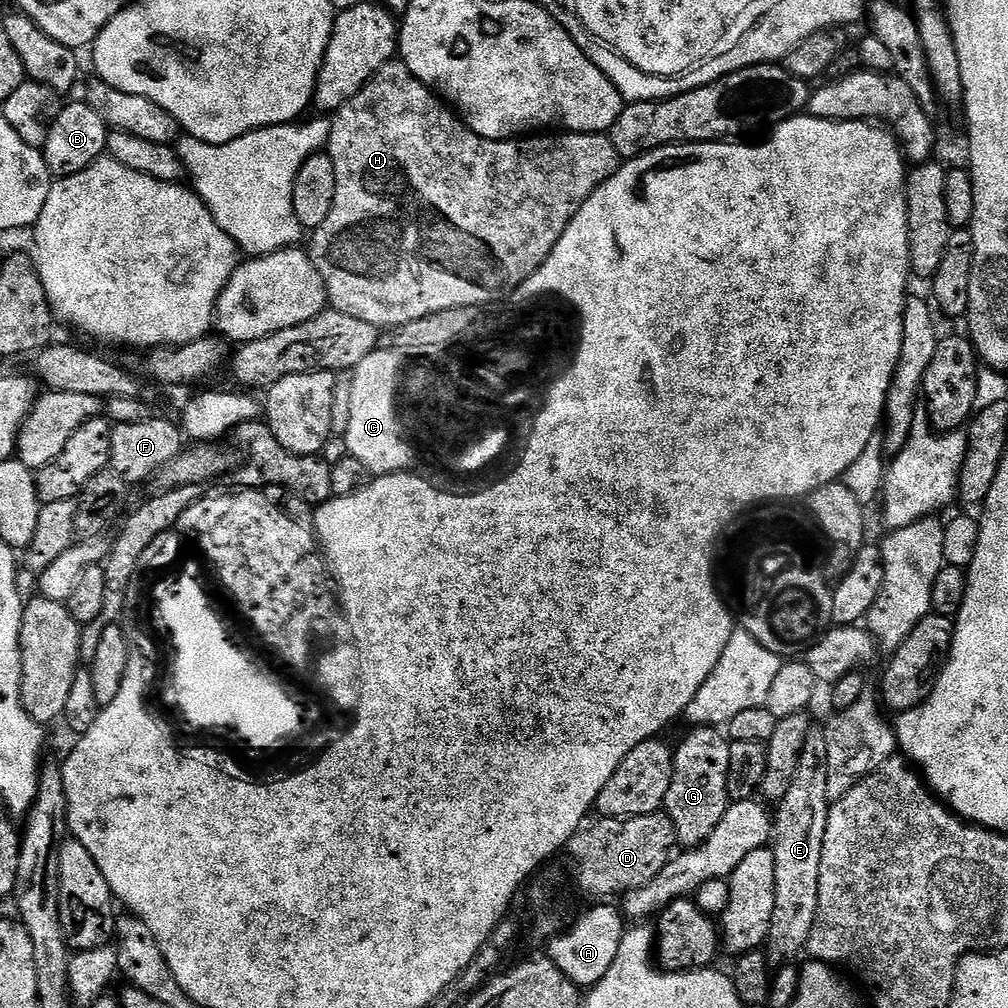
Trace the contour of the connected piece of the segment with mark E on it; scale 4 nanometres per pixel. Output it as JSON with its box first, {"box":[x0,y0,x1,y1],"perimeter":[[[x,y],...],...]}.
{"box":[766,727,830,965],"perimeter":[[[809,727],[802,755],[786,798],[774,808],[770,847],[774,854],[774,918],[766,945],[769,965],[784,964],[808,947],[818,910],[818,874],[822,870],[822,842],[830,799],[827,794],[826,736],[823,727]]]}

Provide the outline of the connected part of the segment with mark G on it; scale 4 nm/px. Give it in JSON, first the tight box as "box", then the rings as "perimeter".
{"box":[662,726,730,848],"perimeter":[[[696,726],[690,731],[675,749],[671,782],[662,805],[675,828],[677,843],[684,848],[696,847],[705,841],[725,816],[730,803],[728,738],[714,726]]]}

